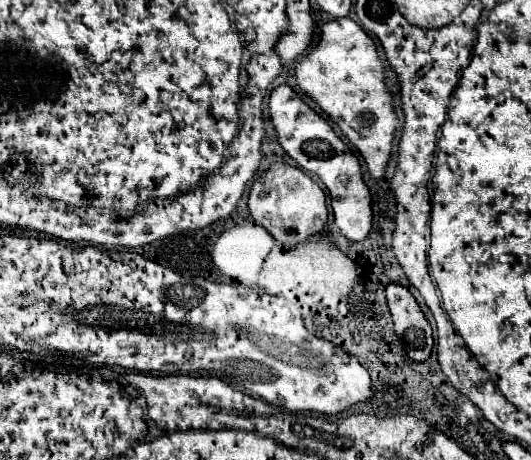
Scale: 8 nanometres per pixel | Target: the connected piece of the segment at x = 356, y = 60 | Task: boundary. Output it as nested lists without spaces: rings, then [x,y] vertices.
[[[342,17],[322,25],[320,41],[296,67],[300,89],[328,113],[352,145],[360,149],[374,179],[384,179],[398,125],[394,97],[386,83],[386,69],[378,57],[374,39],[352,19]]]

